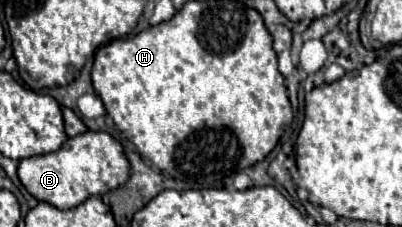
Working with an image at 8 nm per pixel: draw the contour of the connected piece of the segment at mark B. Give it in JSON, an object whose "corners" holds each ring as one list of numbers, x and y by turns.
{"corners":[[87,130,85,134,69,138,57,152,23,158,19,162,17,174,25,190,39,202,69,210,83,204,91,196,103,196,105,192,125,184,129,178,129,162,121,144,107,132]]}

